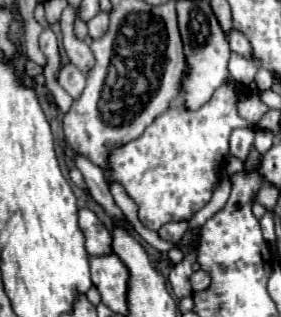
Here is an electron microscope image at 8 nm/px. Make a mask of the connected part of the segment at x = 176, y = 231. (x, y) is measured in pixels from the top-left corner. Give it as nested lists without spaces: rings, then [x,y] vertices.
[[[181,221],[181,223],[167,223],[167,225],[163,225],[159,229],[159,237],[165,239],[165,241],[171,241],[171,243],[177,243],[183,237],[185,231],[187,231],[187,223],[185,221]]]

